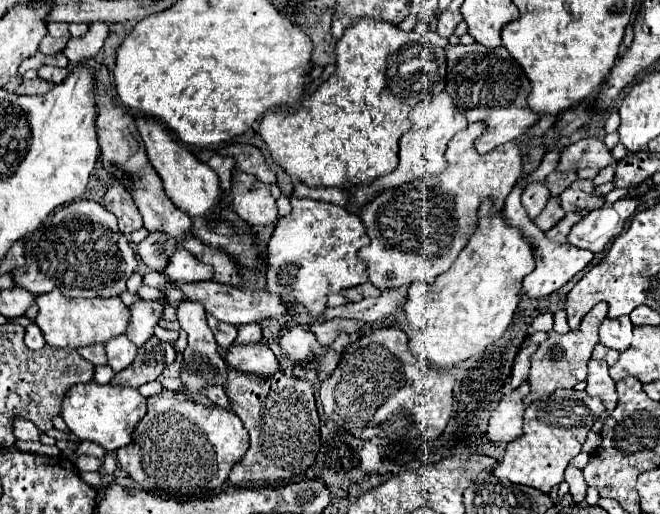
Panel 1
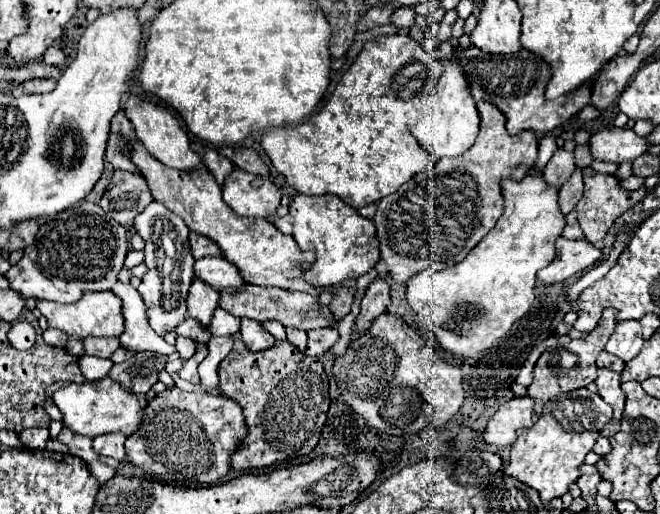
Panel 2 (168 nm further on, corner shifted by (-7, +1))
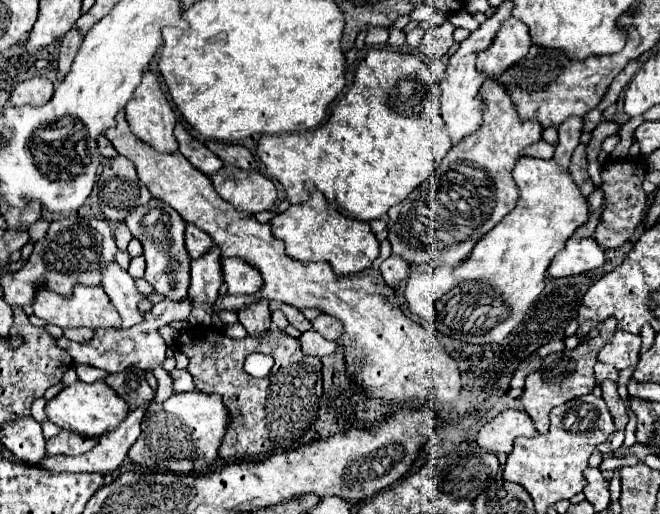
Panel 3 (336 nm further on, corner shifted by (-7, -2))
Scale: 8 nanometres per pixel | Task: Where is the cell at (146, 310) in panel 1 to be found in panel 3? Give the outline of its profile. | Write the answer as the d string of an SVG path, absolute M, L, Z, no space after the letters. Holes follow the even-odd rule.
M150 198L148 204L142 204L140 208L134 208L128 214L126 220L132 236L142 242L144 246L144 258L146 258L146 280L154 286L154 290L170 300L182 300L188 296L188 284L190 284L190 256L184 248L184 228L186 222L182 216L168 208L162 200Z

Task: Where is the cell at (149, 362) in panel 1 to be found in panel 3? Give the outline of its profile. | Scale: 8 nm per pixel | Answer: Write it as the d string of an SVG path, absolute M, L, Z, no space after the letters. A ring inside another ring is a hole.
M128 368L128 370L118 372L118 374L108 374L104 378L104 382L112 390L116 390L116 394L120 398L126 400L130 412L136 410L138 406L150 404L156 396L156 392L148 386L148 382L144 378L144 370L140 370L140 368Z

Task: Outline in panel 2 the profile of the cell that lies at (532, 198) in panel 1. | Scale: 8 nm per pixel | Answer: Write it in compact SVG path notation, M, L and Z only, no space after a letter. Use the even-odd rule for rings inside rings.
M558 149L552 155L552 159L548 161L548 165L544 167L542 177L544 177L546 185L550 185L552 189L560 189L570 179L570 175L574 173L574 169L576 169L576 165L574 165L572 151Z

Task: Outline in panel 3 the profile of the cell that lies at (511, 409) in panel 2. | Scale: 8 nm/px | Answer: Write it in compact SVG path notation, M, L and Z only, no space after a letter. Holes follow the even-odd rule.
M504 410L494 420L486 422L476 434L476 442L482 450L492 454L510 454L512 444L518 436L532 438L536 436L536 428L526 412L520 410Z

